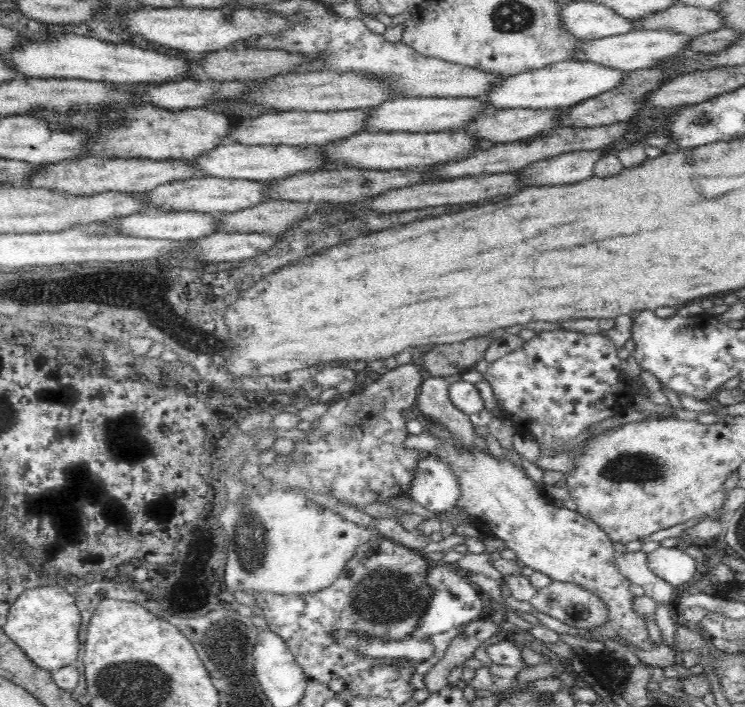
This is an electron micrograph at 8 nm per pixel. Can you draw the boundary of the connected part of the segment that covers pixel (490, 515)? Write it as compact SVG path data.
M435 421L431 426L434 427L432 434L442 438L441 445L431 454L449 464L460 485L460 496L455 506L461 506L469 514L470 519L480 520L480 524L484 524L483 532L490 532L490 534L494 534L495 538L503 540L507 544L507 548L517 554L516 560L522 566L529 566L536 572L542 572L553 581L574 583L584 587L587 591L598 595L606 603L610 610L610 619L607 624L598 629L588 629L594 633L594 641L614 640L617 635L620 635L645 652L666 644L664 640L662 643L650 641L650 633L648 633L644 617L632 609L632 599L635 596L628 589L631 582L616 567L616 554L612 547L613 540L594 521L582 516L576 510L572 511L566 507L558 508L554 503L548 503L548 500L534 485L534 481L524 473L524 469L514 465L510 459L506 459L506 457L495 458L488 451L478 450L475 445L467 449L456 447L452 433L448 429Z

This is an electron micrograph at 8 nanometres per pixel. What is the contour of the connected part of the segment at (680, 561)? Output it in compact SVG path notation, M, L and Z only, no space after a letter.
M682 545L674 548L660 546L647 554L647 562L651 571L673 587L690 582L696 572L695 558L686 554Z

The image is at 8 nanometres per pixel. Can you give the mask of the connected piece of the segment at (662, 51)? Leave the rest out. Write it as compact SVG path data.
M634 29L626 34L606 36L606 38L585 39L580 48L574 50L574 59L590 61L604 67L617 68L623 71L651 69L656 64L676 58L682 50L688 50L690 35L664 30Z

